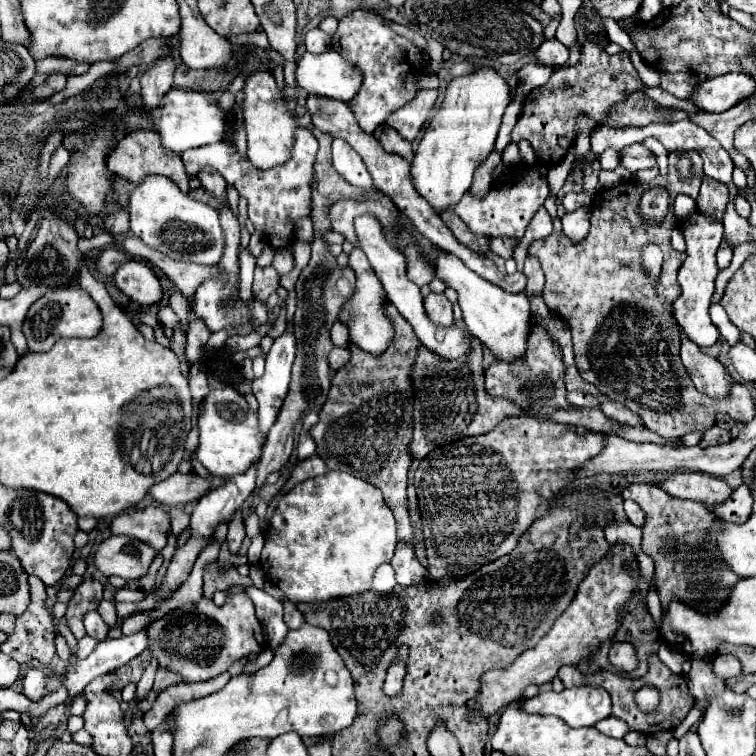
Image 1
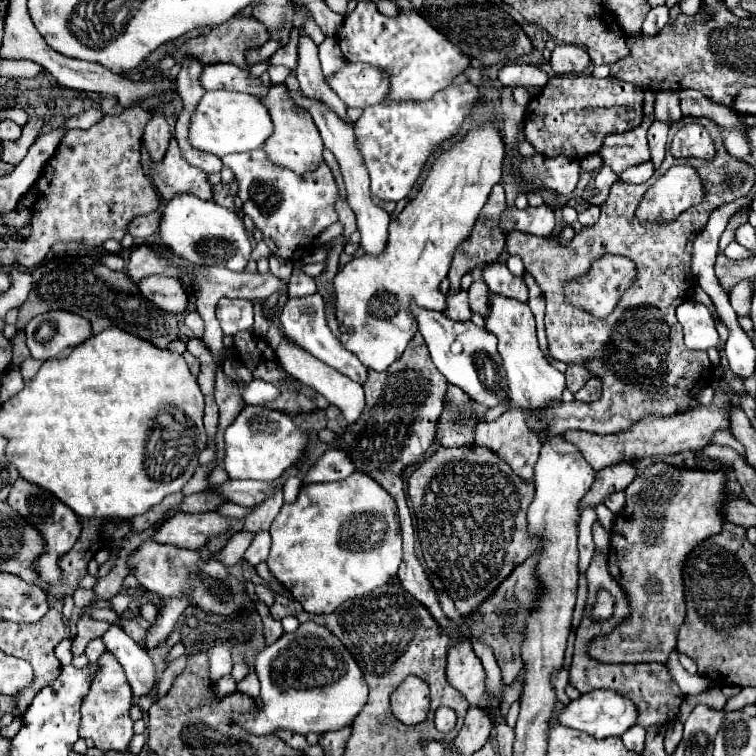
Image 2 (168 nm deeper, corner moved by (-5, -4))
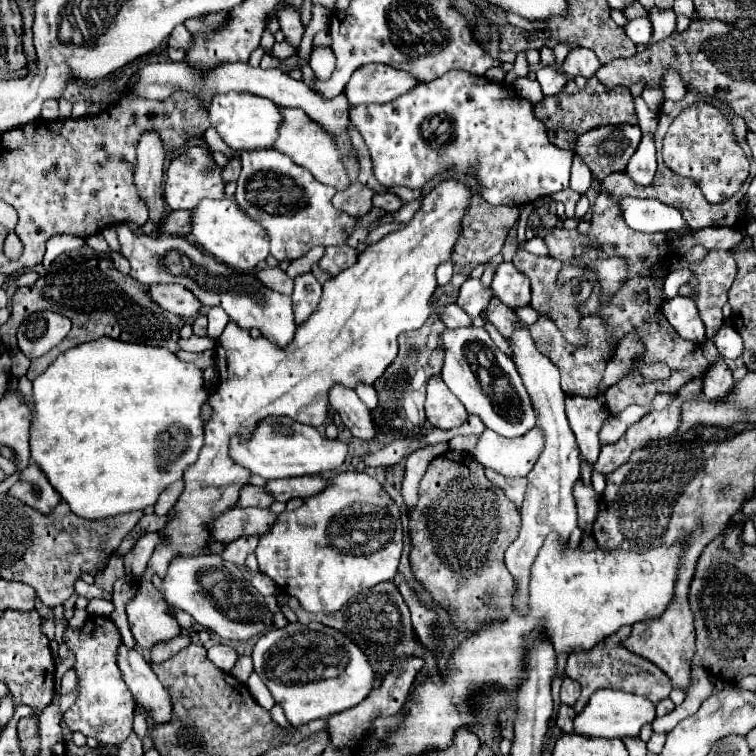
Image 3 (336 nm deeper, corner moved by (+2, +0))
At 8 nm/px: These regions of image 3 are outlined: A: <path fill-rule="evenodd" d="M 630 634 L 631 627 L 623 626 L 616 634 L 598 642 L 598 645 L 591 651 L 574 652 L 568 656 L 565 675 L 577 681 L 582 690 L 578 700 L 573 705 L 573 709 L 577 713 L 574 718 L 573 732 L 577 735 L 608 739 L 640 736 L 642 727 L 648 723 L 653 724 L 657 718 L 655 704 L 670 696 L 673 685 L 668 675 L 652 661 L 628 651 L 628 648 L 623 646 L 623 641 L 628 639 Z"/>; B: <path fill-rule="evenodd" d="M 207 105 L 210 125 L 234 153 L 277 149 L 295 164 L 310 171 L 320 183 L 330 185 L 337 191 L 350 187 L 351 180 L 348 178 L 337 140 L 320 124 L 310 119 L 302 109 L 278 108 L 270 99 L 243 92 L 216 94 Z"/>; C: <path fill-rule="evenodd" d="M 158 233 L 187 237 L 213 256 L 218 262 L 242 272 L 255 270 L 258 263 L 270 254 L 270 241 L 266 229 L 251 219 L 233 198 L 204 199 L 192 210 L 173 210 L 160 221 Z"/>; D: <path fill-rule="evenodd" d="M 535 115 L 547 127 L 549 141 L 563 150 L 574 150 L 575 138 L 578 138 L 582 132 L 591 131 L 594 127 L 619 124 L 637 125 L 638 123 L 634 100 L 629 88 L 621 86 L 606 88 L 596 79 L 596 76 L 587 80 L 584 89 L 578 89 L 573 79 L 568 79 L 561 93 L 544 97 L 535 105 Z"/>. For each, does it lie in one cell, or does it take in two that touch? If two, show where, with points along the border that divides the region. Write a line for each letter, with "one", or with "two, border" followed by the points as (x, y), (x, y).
A: two, border (654, 704), (641, 694), (605, 687), (599, 688), (578, 714)
B: two, border (281, 108), (282, 122), (278, 129), (277, 139), (272, 145), (273, 147)
C: two, border (191, 210), (190, 232), (186, 236)
D: one

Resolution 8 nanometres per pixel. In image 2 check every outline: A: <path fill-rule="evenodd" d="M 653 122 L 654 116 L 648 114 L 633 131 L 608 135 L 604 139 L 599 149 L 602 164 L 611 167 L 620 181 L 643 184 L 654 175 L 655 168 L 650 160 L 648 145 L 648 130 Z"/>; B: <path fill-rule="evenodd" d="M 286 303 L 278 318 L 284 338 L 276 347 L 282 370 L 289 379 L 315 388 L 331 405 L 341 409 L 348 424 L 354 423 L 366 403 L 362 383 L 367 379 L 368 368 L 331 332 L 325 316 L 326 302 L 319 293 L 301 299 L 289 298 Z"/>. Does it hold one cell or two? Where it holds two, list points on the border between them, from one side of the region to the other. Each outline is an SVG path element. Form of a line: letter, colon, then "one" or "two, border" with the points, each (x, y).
A: two, border (649, 160), (629, 166), (618, 175)
B: two, border (284, 338), (286, 337), (326, 364), (361, 384)

